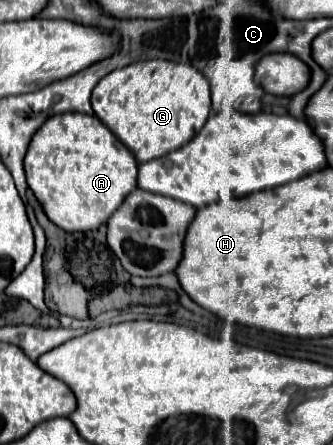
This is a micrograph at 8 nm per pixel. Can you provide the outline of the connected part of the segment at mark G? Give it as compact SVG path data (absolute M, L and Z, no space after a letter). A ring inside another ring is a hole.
M163 59L139 60L125 69L111 71L93 89L91 105L111 133L129 147L137 163L159 159L187 145L211 113L209 83L203 73L191 65Z

